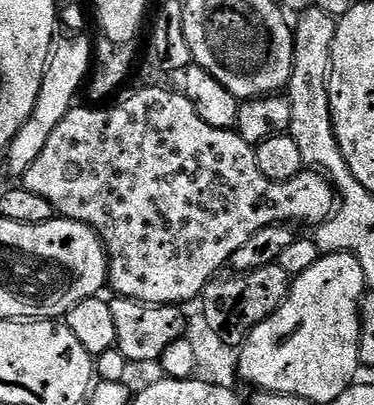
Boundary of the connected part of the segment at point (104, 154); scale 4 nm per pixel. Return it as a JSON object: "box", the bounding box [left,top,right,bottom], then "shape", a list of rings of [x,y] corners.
{"box":[23,86,335,306],"shape":[[[145,86],[142,90],[134,92],[130,98],[122,100],[118,106],[106,105],[104,108],[93,108],[97,110],[88,110],[87,107],[78,105],[76,108],[69,110],[67,116],[63,116],[62,122],[59,123],[59,128],[55,128],[55,133],[47,140],[47,145],[44,146],[42,154],[35,160],[35,164],[31,164],[31,168],[27,168],[23,179],[23,185],[26,190],[35,192],[35,196],[43,196],[43,200],[47,200],[47,204],[53,206],[54,211],[62,218],[70,218],[76,222],[82,222],[84,226],[90,226],[92,230],[96,232],[101,238],[101,243],[105,245],[105,255],[109,258],[109,281],[108,285],[113,286],[113,294],[122,298],[130,298],[131,300],[139,300],[140,302],[146,302],[152,306],[181,306],[192,300],[200,299],[202,292],[205,290],[205,285],[210,282],[211,279],[218,277],[222,273],[221,270],[224,266],[228,267],[233,261],[235,252],[239,252],[239,248],[243,245],[250,236],[255,236],[255,232],[259,232],[259,228],[267,228],[268,226],[279,226],[282,224],[298,224],[297,222],[310,222],[313,228],[321,225],[321,223],[328,220],[335,209],[335,187],[324,174],[318,172],[313,168],[306,168],[301,171],[300,174],[296,174],[291,180],[286,182],[276,182],[275,180],[267,180],[267,176],[263,176],[263,172],[259,172],[259,164],[255,164],[255,156],[257,151],[254,143],[243,140],[243,136],[237,133],[236,129],[224,130],[223,128],[211,128],[211,124],[207,124],[207,120],[203,120],[203,116],[199,116],[199,112],[195,112],[195,104],[191,104],[191,100],[185,98],[184,93],[178,92],[177,94],[173,90],[164,90],[161,86]]]}

